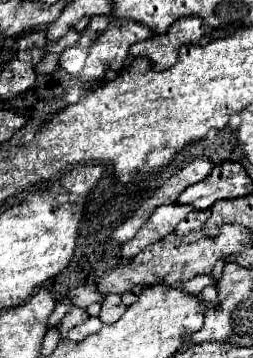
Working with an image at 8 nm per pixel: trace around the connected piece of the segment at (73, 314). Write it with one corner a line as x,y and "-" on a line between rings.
71,307
71,309
67,311
67,315
65,315
65,317
59,321
59,325
57,325
59,335
61,335
61,337
67,337
69,329
71,329
71,327
75,327
75,325
81,325
81,323
83,323
87,317
89,317
89,315
85,313
85,309

